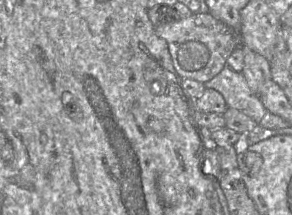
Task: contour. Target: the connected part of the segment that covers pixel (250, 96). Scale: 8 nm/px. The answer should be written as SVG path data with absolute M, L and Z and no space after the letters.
M227 65L214 78L203 84L205 88L219 92L229 108L244 113L258 124L267 112L259 96L248 87L243 74Z

